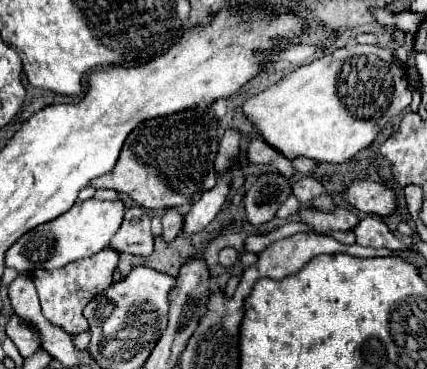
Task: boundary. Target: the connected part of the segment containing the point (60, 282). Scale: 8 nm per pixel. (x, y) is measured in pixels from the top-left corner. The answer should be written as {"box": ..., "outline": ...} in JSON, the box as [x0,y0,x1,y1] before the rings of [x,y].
{"box":[31,248,119,336],"outline":[[[107,248],[107,250],[101,250],[99,254],[95,254],[91,258],[71,262],[71,266],[65,266],[59,270],[35,270],[35,272],[31,272],[31,278],[33,278],[35,288],[39,292],[43,316],[51,324],[63,328],[71,336],[89,330],[89,324],[83,316],[83,308],[97,294],[103,294],[111,286],[111,276],[113,276],[117,264],[119,264],[119,252],[113,248]]]}

